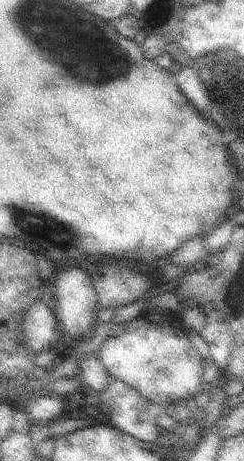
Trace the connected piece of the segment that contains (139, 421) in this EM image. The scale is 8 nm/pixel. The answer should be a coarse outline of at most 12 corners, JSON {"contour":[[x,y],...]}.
{"contour":[[116,379],[90,397],[114,427],[156,445],[166,413]]}

